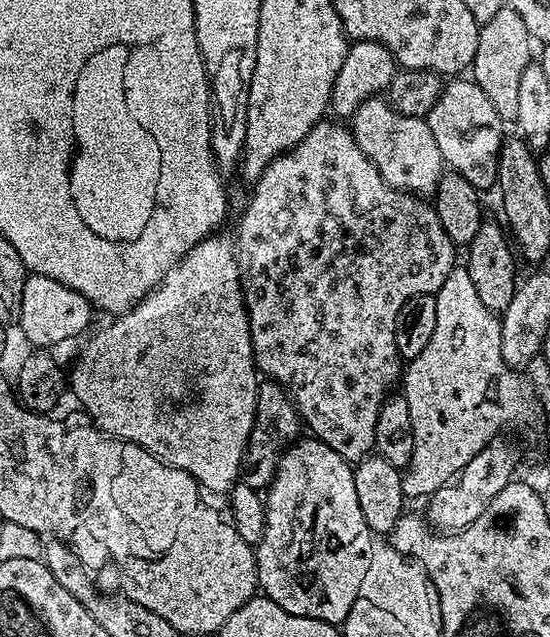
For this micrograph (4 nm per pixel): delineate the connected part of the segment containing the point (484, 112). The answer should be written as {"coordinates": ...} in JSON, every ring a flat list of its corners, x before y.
{"coordinates":[[465,76,446,81,427,121,435,144,439,144,442,163,448,169,459,172,459,176,466,178,479,192,497,186,497,161,507,131,479,84]]}

